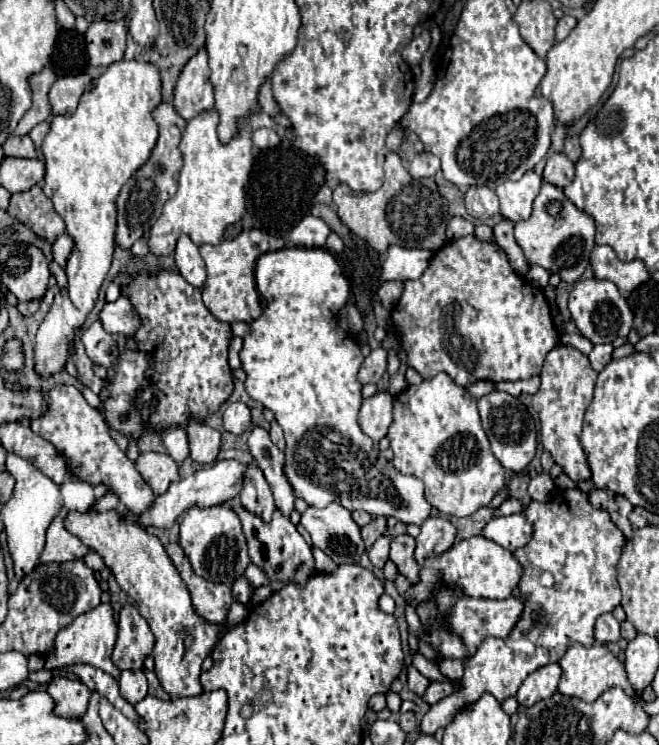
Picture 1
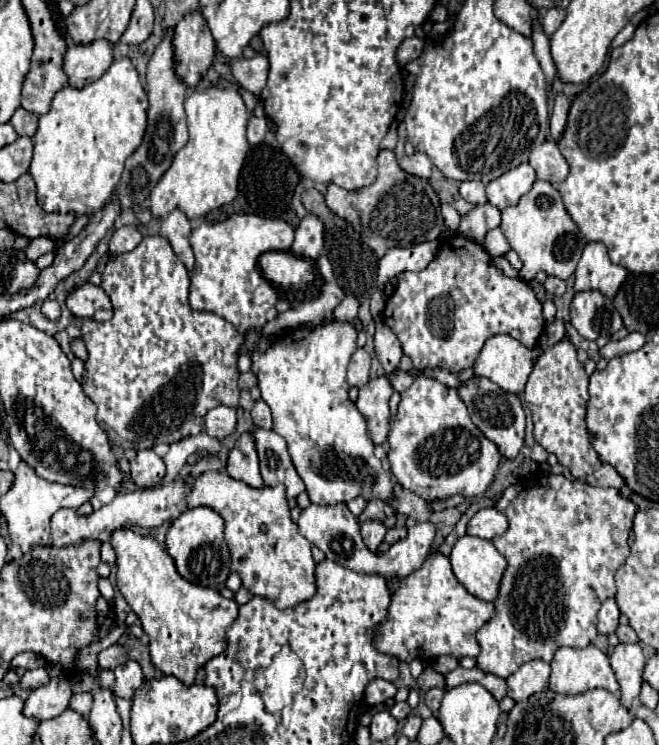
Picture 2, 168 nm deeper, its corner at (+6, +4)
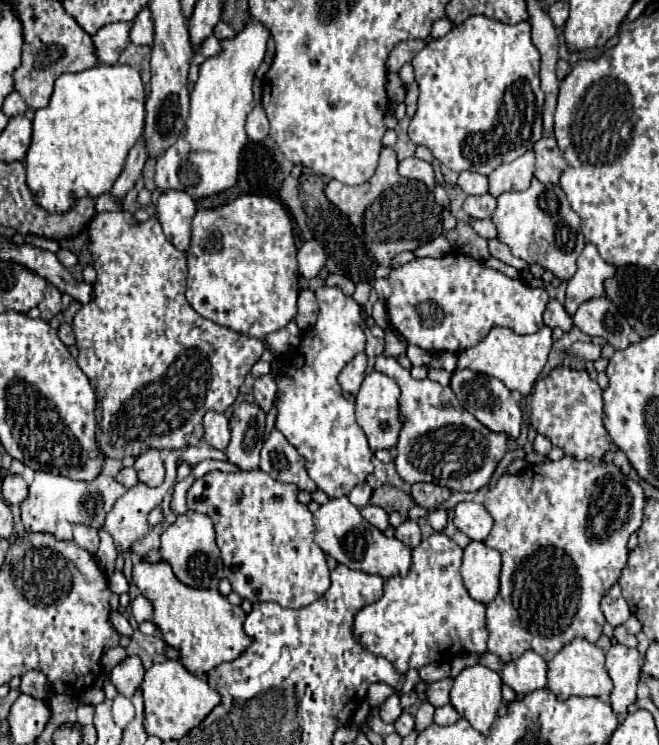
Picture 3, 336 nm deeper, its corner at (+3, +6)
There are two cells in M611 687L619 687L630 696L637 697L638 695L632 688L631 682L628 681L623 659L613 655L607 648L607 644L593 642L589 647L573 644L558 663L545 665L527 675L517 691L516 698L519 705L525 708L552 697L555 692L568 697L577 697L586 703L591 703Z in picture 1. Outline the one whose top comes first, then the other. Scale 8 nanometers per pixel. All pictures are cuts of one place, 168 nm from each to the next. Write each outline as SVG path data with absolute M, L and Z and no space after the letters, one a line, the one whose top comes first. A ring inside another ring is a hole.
M593 642L589 647L573 644L570 649L567 649L558 664L563 671L558 684L558 693L565 696L577 697L586 703L591 703L611 687L619 687L630 696L637 697L638 695L632 688L631 682L628 681L623 659L613 655L607 648L607 644Z
M551 663L527 675L517 691L519 705L529 708L538 701L552 697L558 692L561 674L563 674L561 666L558 663Z

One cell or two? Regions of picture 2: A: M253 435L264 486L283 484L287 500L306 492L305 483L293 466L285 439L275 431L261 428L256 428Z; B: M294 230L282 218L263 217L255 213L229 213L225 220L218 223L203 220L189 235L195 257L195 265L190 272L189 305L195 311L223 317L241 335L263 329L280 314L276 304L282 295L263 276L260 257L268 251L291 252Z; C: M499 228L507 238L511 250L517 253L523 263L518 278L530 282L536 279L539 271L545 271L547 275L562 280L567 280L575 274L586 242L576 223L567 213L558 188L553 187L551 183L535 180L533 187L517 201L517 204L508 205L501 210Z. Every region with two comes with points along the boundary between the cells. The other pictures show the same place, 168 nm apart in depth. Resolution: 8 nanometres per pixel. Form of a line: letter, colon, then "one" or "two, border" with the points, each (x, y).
A: one
B: one
C: one

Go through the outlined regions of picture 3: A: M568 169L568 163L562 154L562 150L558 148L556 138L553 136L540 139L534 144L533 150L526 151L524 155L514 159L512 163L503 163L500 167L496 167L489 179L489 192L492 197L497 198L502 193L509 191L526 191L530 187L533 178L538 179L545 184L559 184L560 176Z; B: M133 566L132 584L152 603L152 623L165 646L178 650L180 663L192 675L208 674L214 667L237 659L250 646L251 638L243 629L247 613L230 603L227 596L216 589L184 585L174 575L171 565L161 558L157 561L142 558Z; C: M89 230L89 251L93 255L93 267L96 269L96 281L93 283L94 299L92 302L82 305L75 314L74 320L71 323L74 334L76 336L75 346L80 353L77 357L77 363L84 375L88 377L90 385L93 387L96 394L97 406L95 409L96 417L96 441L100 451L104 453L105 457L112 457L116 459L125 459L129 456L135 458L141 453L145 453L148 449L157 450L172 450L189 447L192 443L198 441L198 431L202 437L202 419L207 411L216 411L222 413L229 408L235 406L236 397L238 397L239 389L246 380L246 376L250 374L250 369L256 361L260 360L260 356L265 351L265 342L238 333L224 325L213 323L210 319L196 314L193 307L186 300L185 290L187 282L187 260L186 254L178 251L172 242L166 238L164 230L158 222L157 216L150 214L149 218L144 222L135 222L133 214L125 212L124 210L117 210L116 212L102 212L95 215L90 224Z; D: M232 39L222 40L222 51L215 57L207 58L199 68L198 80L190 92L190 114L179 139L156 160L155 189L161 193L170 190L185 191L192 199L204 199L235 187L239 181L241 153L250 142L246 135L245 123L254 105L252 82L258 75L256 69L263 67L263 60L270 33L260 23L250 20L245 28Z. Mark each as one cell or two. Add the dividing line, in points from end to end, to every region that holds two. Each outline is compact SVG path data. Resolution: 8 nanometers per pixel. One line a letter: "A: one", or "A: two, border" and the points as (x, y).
A: two, border (533, 149), (534, 163), (534, 177)
B: one
C: one
D: one

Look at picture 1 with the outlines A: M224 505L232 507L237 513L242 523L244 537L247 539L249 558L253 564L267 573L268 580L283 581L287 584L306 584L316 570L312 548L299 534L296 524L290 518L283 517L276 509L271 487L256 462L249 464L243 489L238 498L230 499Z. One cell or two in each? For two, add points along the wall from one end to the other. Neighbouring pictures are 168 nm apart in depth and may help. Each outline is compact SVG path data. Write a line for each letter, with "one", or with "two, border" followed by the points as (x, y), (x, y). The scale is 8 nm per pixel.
A: two, border (237, 498), (244, 508), (256, 513), (264, 521), (270, 520), (275, 507)

